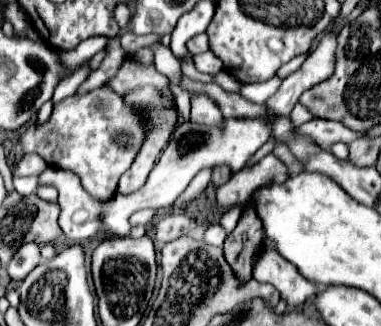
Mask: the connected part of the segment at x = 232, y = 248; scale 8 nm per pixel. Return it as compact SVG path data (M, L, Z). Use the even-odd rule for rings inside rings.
M251 199L247 201L237 227L225 239L225 259L233 267L241 281L249 281L253 265L261 253L261 243L265 243L263 225L255 211L251 211Z

